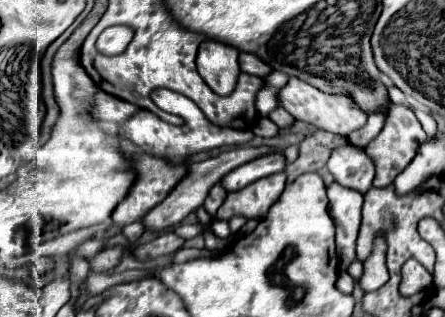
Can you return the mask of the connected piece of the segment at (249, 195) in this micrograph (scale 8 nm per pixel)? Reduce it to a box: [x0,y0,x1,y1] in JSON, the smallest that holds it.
[217,174,285,220]

